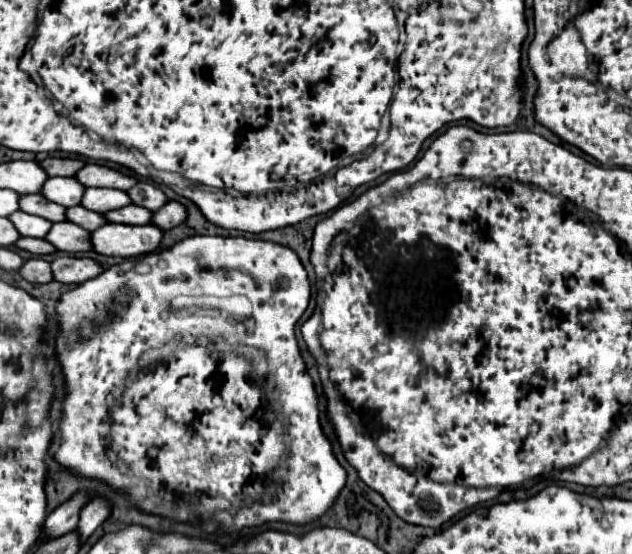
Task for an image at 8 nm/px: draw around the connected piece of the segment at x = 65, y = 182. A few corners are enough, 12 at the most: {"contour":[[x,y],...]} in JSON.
{"contour":[[50,177],[40,193],[58,205],[80,205],[76,177]]}

